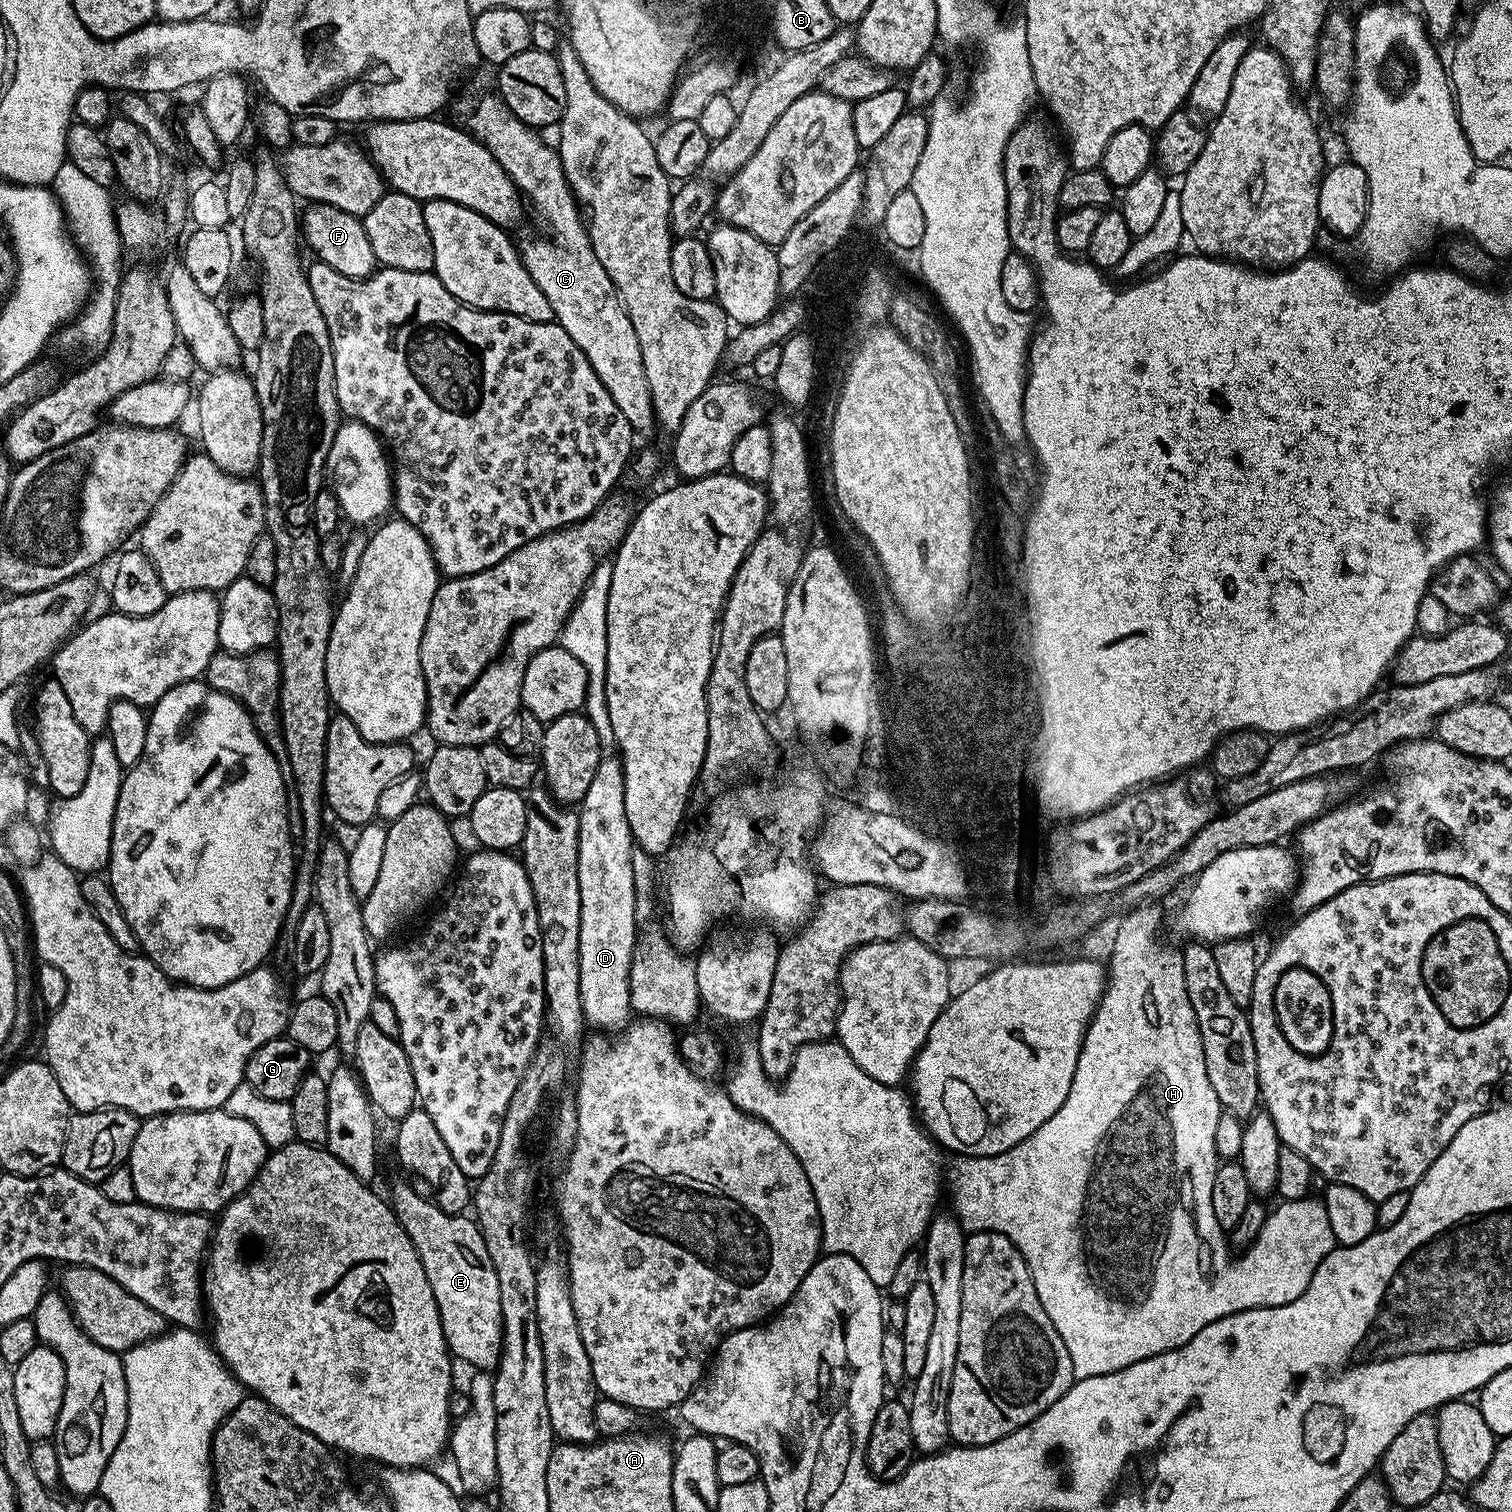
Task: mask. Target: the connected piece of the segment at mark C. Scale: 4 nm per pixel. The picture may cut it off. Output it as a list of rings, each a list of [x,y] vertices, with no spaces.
[[[496,94],[482,97],[473,106],[472,117],[469,118],[468,124],[466,123],[466,128],[476,139],[485,144],[490,154],[494,154],[494,158],[498,158],[506,174],[526,197],[531,211],[533,208],[548,227],[548,236],[542,237],[541,240],[519,241],[518,251],[530,278],[534,278],[534,282],[538,282],[538,290],[546,294],[546,302],[550,302],[555,323],[561,324],[566,334],[570,334],[570,338],[574,338],[576,345],[586,354],[602,386],[606,386],[618,410],[626,414],[626,422],[630,422],[633,433],[640,434],[650,431],[651,428],[655,429],[656,414],[652,411],[652,395],[650,386],[646,382],[646,370],[642,362],[642,350],[638,346],[638,334],[634,334],[634,326],[630,322],[627,310],[624,309],[624,303],[620,301],[620,293],[617,292],[610,274],[606,274],[602,262],[598,262],[598,254],[594,254],[592,239],[588,237],[588,229],[582,219],[582,209],[568,185],[559,151],[548,145],[547,139],[537,129],[523,124]]]

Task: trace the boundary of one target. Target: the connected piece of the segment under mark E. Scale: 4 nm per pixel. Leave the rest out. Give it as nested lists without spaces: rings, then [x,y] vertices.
[[[396,1184],[390,1195],[392,1211],[406,1230],[422,1266],[426,1270],[426,1282],[434,1290],[438,1314],[442,1322],[448,1351],[457,1361],[465,1360],[472,1370],[492,1370],[500,1363],[502,1342],[502,1301],[498,1295],[498,1274],[494,1274],[494,1262],[486,1250],[484,1236],[475,1219],[455,1212],[443,1212],[427,1195],[419,1196],[408,1184]]]

